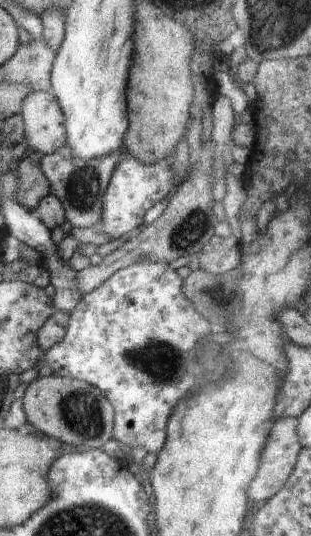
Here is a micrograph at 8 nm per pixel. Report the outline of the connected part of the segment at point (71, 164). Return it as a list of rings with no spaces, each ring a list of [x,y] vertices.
[[[65,147],[55,153],[43,155],[43,159],[40,161],[41,171],[49,181],[51,193],[61,201],[69,227],[97,228],[97,223],[101,221],[104,195],[113,171],[119,163],[120,154],[117,150],[109,155],[103,155],[103,157],[81,159],[81,157],[75,157],[71,149]]]

